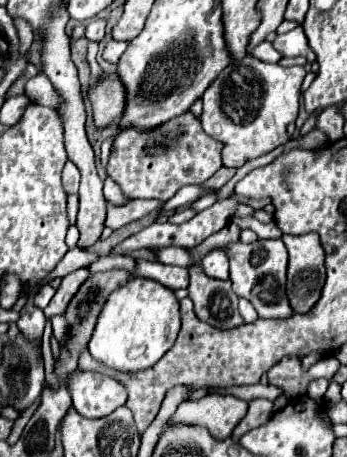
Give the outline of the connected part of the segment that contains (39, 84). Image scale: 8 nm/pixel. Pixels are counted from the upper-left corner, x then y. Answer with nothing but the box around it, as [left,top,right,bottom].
[26,74,62,108]

